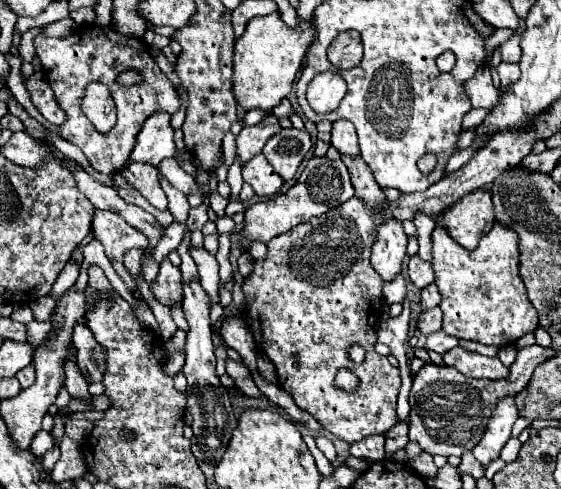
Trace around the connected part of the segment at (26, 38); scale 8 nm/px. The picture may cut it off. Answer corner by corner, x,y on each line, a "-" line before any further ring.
34,28
34,30
28,30
26,34
22,34
22,42
20,42
20,48
18,48
22,60
32,62
32,58
34,58
34,46
32,46
32,40
34,40
34,36
38,36
38,34
40,34
40,28

